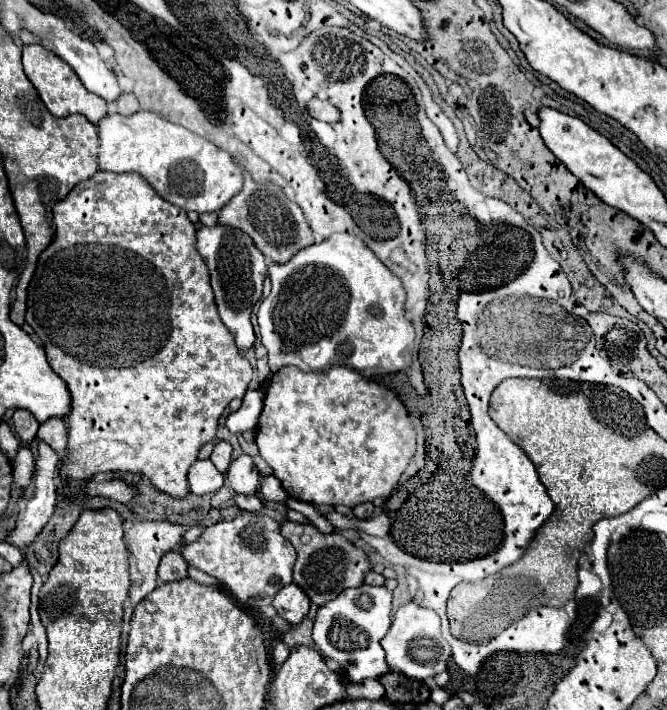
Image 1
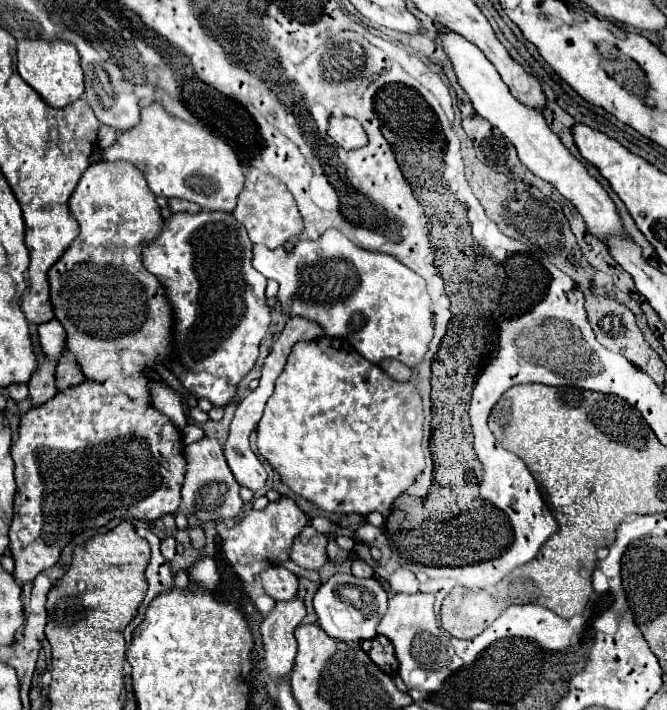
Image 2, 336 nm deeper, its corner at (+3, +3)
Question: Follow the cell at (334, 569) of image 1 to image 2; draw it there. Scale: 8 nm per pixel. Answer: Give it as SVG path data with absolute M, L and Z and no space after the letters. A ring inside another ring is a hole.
M307 525L293 541L291 547L291 559L303 567L303 569L319 569L327 563L327 537L319 531L315 531L311 525Z

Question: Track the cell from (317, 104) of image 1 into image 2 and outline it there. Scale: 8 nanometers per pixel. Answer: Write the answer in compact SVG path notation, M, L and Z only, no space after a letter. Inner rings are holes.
M351 117L331 119L327 133L337 145L341 145L347 151L353 151L353 149L367 145L367 135L365 135L361 123L357 119L351 119Z

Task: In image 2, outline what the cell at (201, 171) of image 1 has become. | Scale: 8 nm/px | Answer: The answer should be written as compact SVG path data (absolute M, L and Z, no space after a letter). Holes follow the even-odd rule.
M157 103L141 109L141 123L119 135L117 143L101 151L103 161L129 161L145 177L155 195L181 197L201 205L205 211L231 213L243 189L241 161L223 139L201 125L169 117Z

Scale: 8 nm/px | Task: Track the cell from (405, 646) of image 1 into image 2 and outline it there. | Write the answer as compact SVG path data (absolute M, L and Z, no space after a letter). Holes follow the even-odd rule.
M395 593L387 601L387 613L377 625L377 633L385 635L393 647L399 661L399 675L409 689L419 689L425 693L435 693L443 687L443 681L463 667L461 657L455 655L449 643L449 633L437 623L433 611L435 597L431 593Z

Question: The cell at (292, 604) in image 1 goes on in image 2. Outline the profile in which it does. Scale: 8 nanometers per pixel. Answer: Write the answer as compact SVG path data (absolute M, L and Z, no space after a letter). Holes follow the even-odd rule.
M271 567L259 573L263 581L263 589L275 601L289 601L297 593L297 577L285 567Z

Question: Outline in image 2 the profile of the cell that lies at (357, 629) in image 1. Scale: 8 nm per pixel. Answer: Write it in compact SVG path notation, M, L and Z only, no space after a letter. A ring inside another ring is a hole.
M337 573L317 589L313 597L313 607L317 611L319 625L327 635L343 639L347 643L357 643L377 635L375 627L387 611L387 591L375 579L359 579L353 575Z

